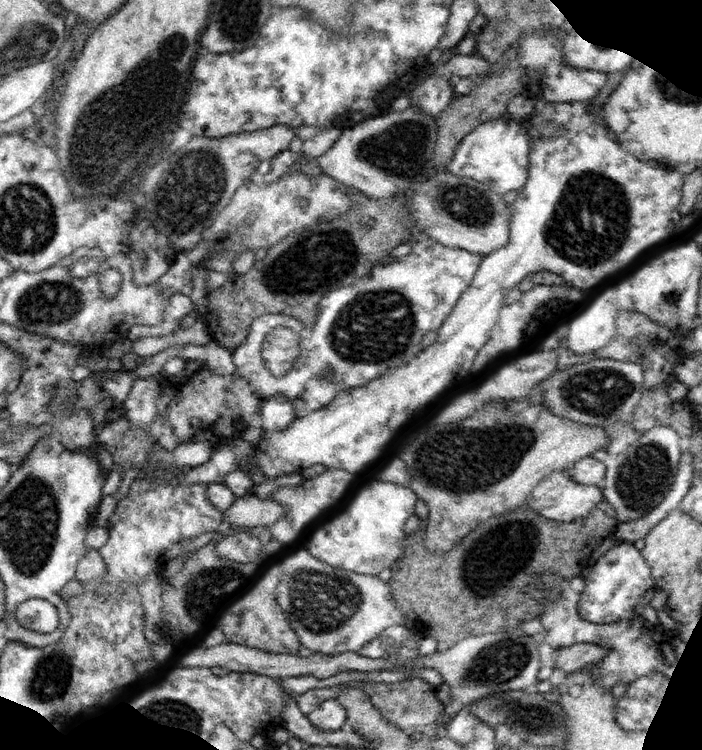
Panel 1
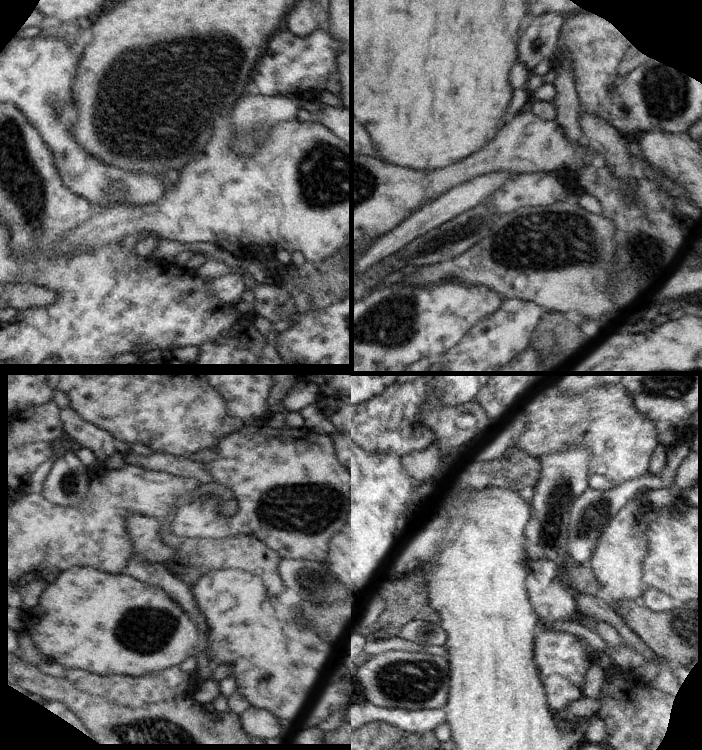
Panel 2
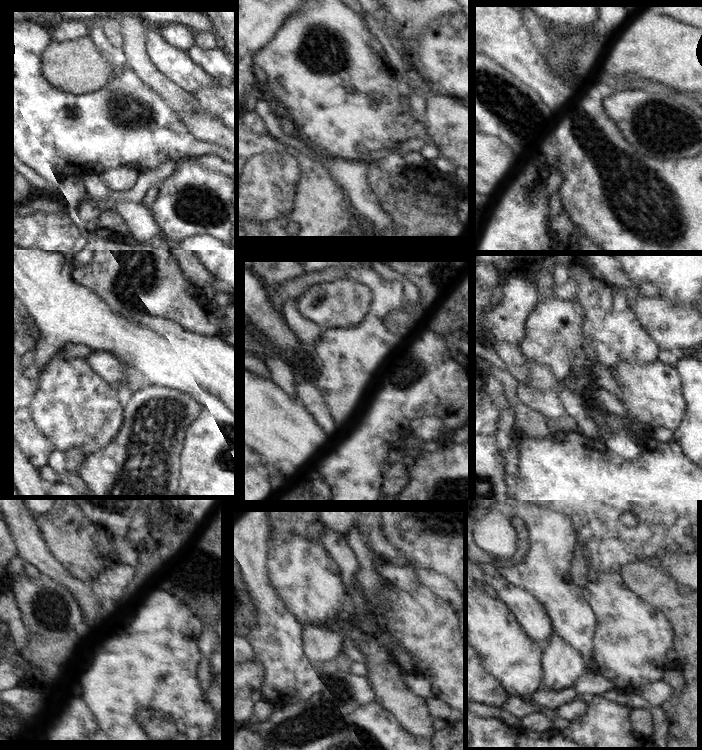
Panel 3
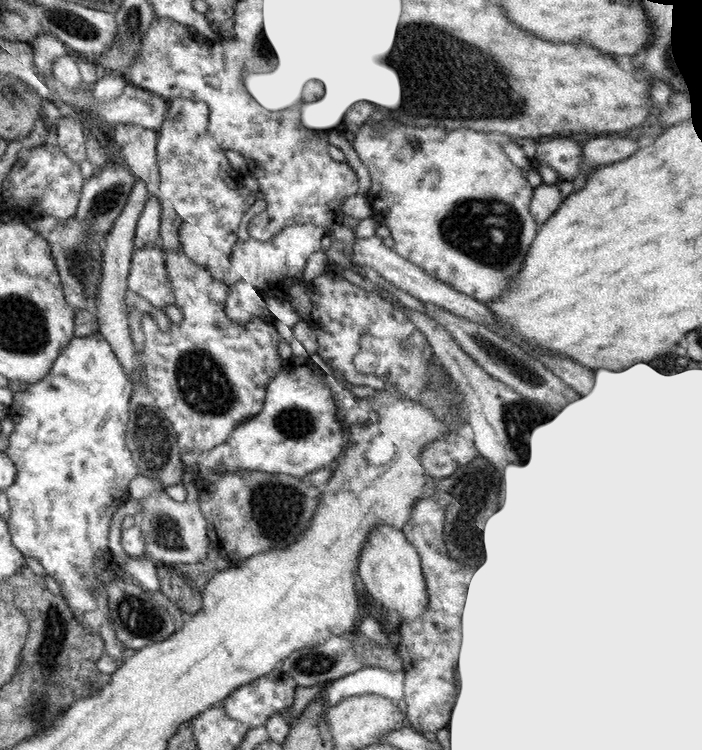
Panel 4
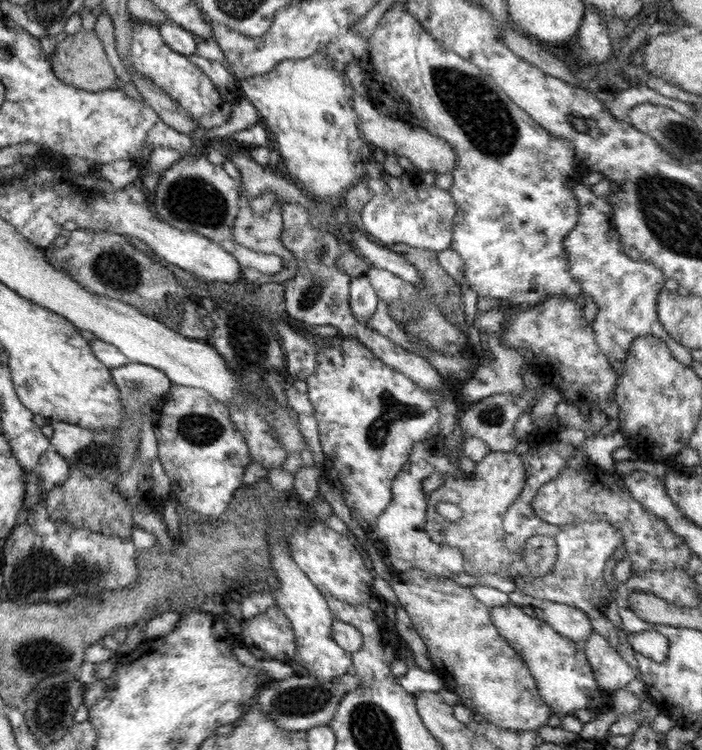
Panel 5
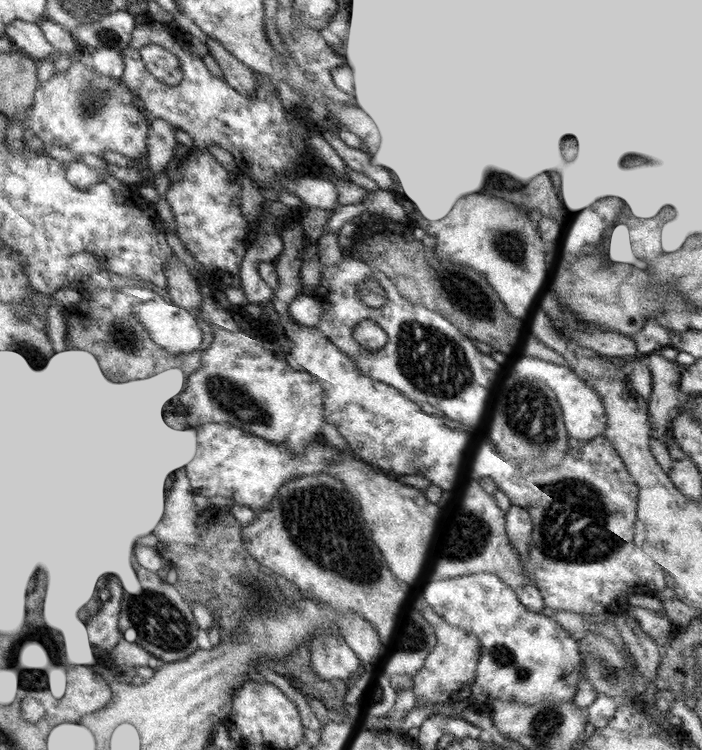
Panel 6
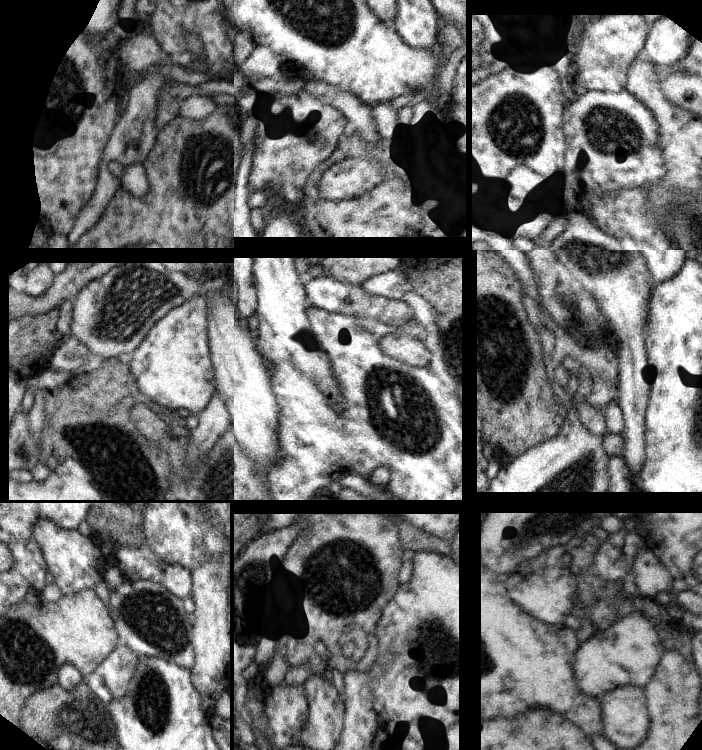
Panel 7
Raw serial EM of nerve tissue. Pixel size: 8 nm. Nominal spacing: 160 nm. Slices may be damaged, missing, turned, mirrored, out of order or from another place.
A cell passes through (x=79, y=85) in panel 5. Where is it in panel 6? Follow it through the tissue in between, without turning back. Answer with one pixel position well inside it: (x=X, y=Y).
(x=7, y=82)

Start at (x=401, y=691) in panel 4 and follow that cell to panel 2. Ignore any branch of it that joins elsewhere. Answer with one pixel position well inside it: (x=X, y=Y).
(x=590, y=515)

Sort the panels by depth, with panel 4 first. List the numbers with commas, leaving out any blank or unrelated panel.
4, 2, 6, 1, 7, 3, 5

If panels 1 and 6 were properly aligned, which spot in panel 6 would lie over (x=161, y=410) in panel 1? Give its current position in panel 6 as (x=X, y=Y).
(x=254, y=199)

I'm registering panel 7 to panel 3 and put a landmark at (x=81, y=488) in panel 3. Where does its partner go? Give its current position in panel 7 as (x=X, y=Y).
(x=61, y=292)

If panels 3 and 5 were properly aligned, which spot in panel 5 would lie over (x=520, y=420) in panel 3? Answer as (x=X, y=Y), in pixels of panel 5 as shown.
(x=536, y=443)

